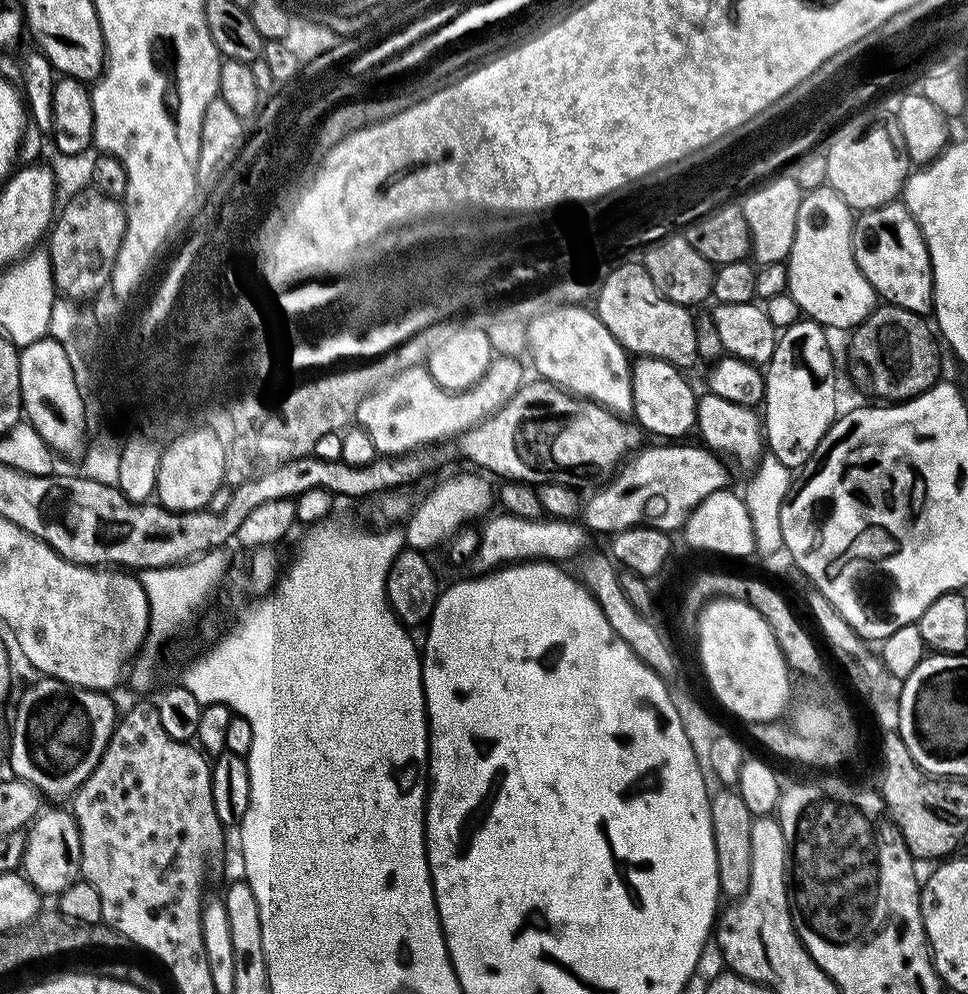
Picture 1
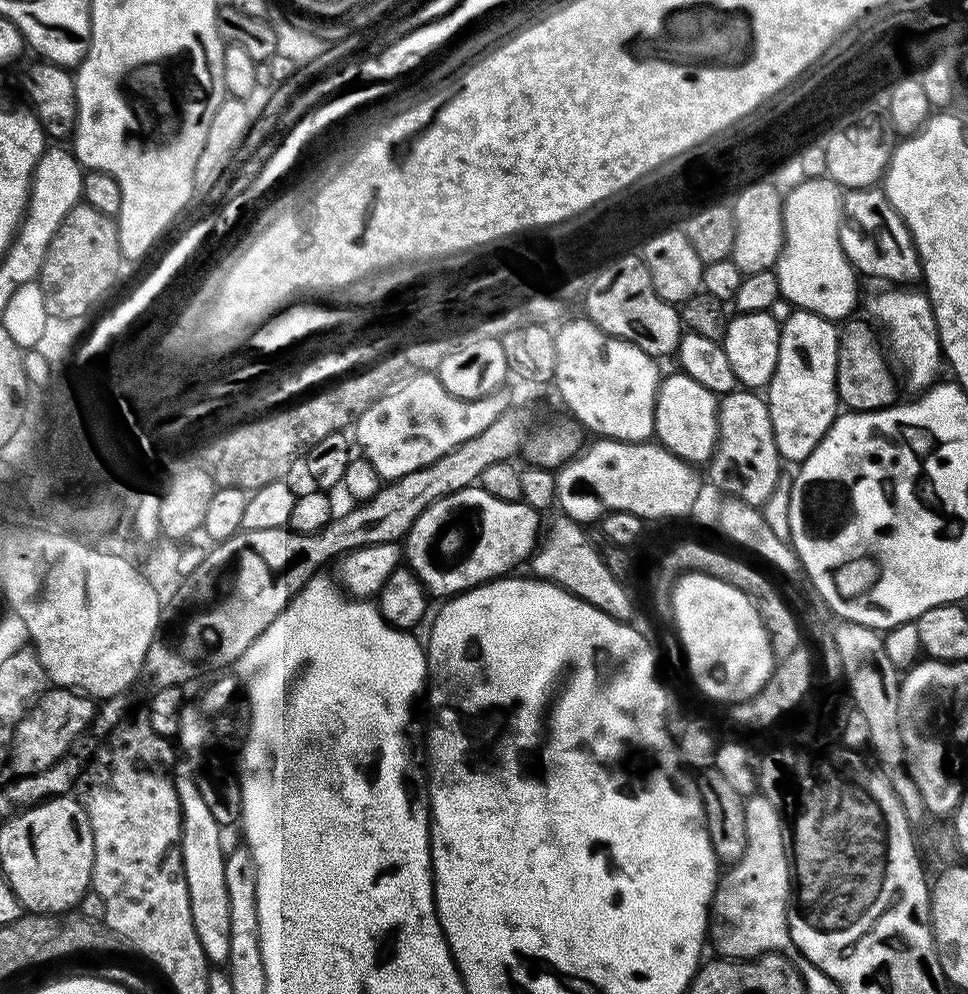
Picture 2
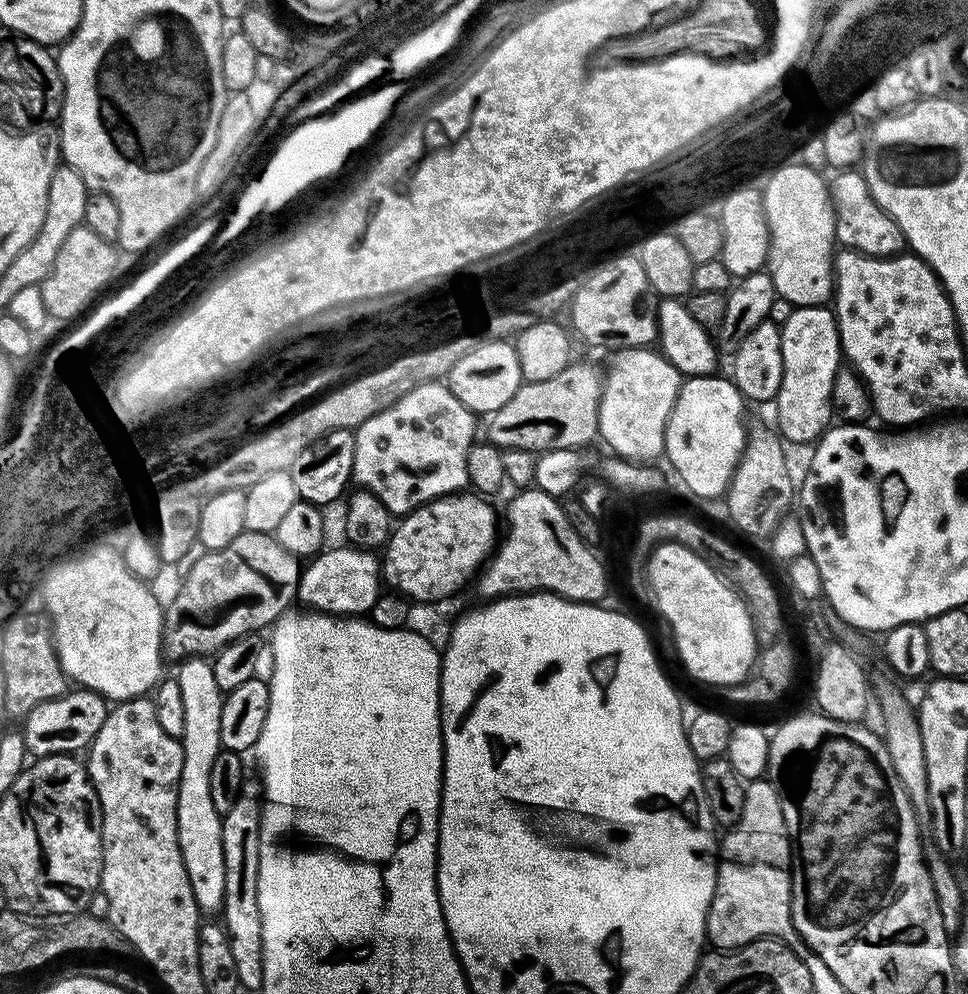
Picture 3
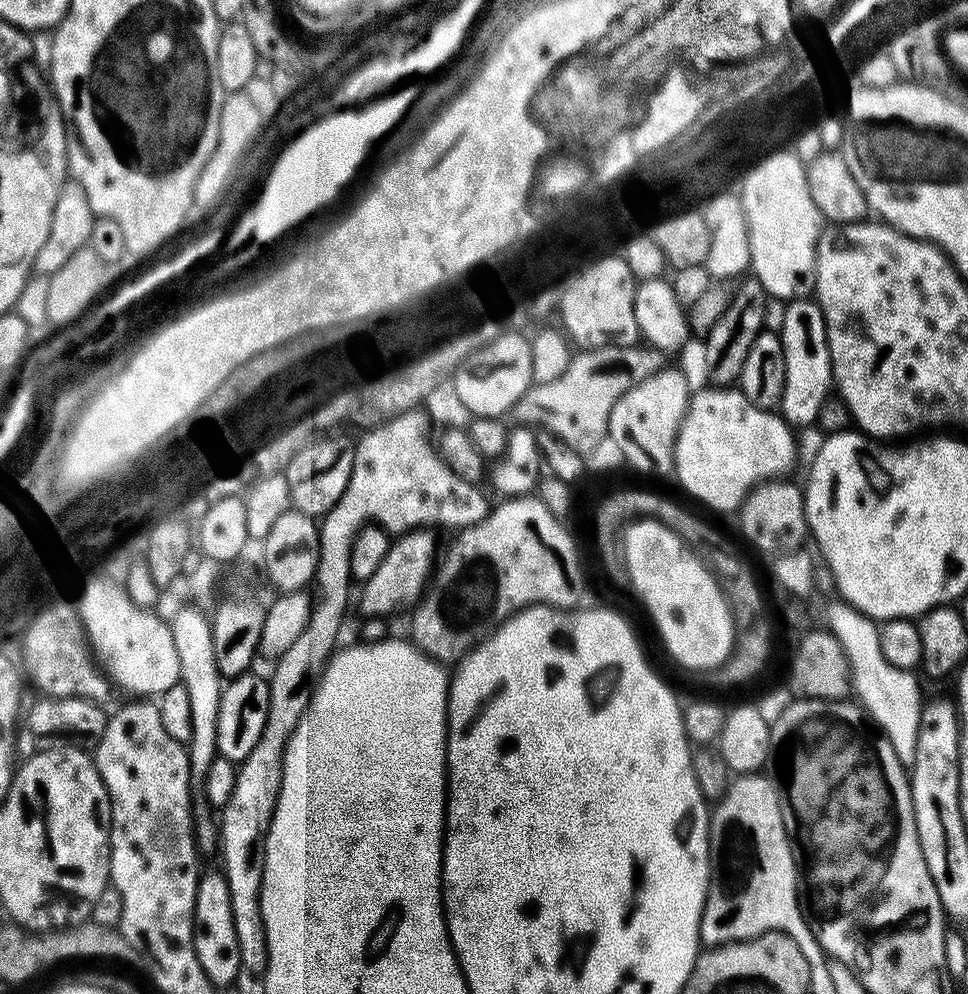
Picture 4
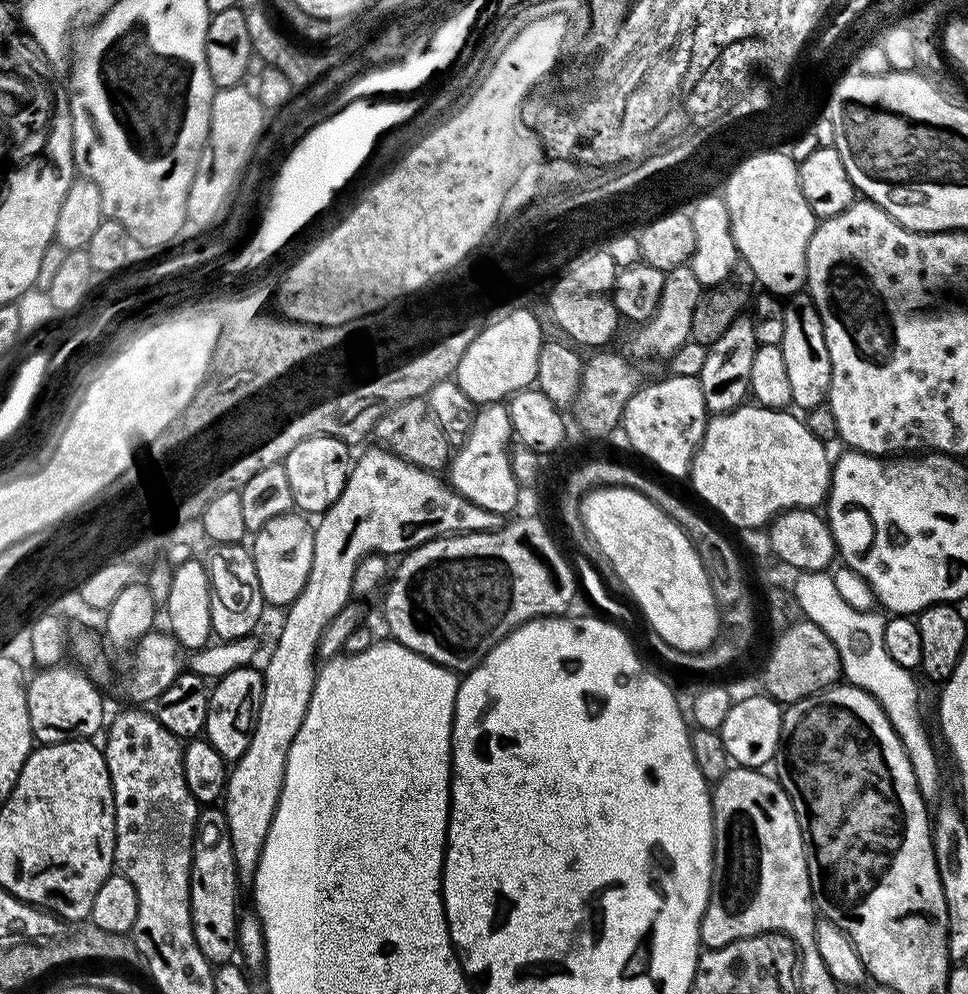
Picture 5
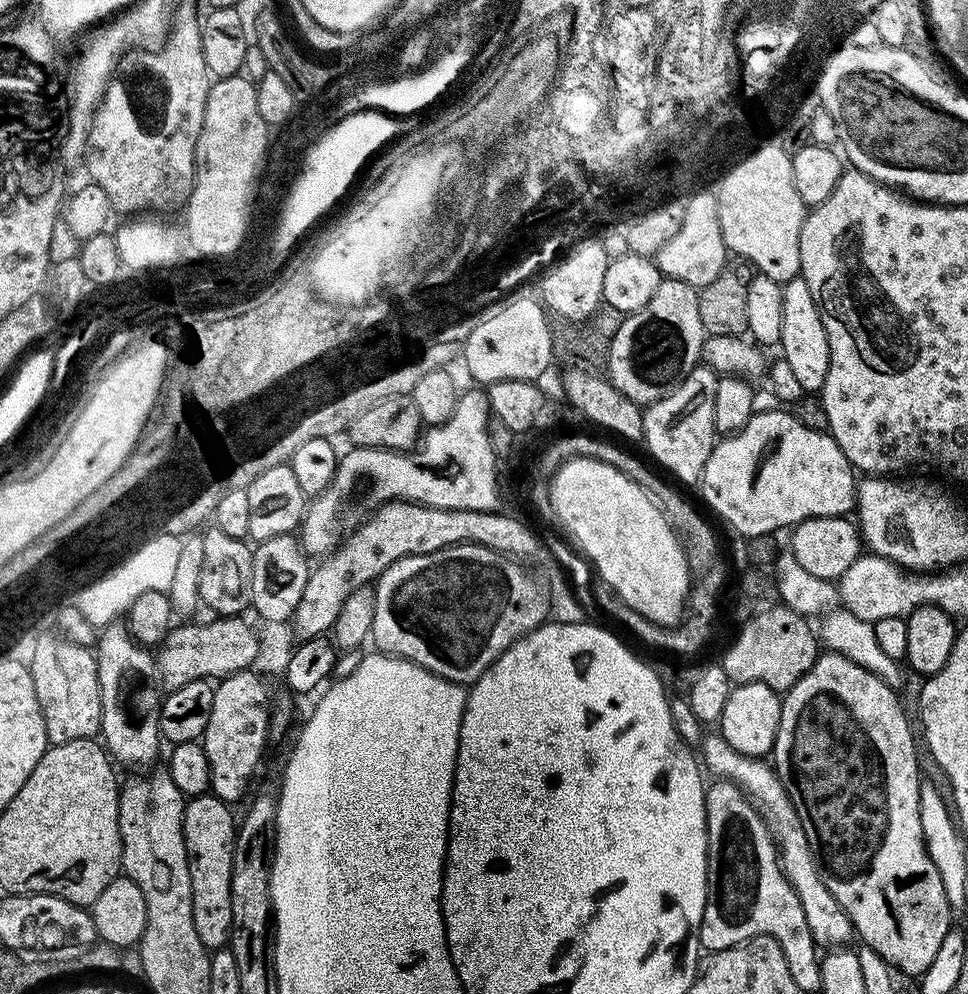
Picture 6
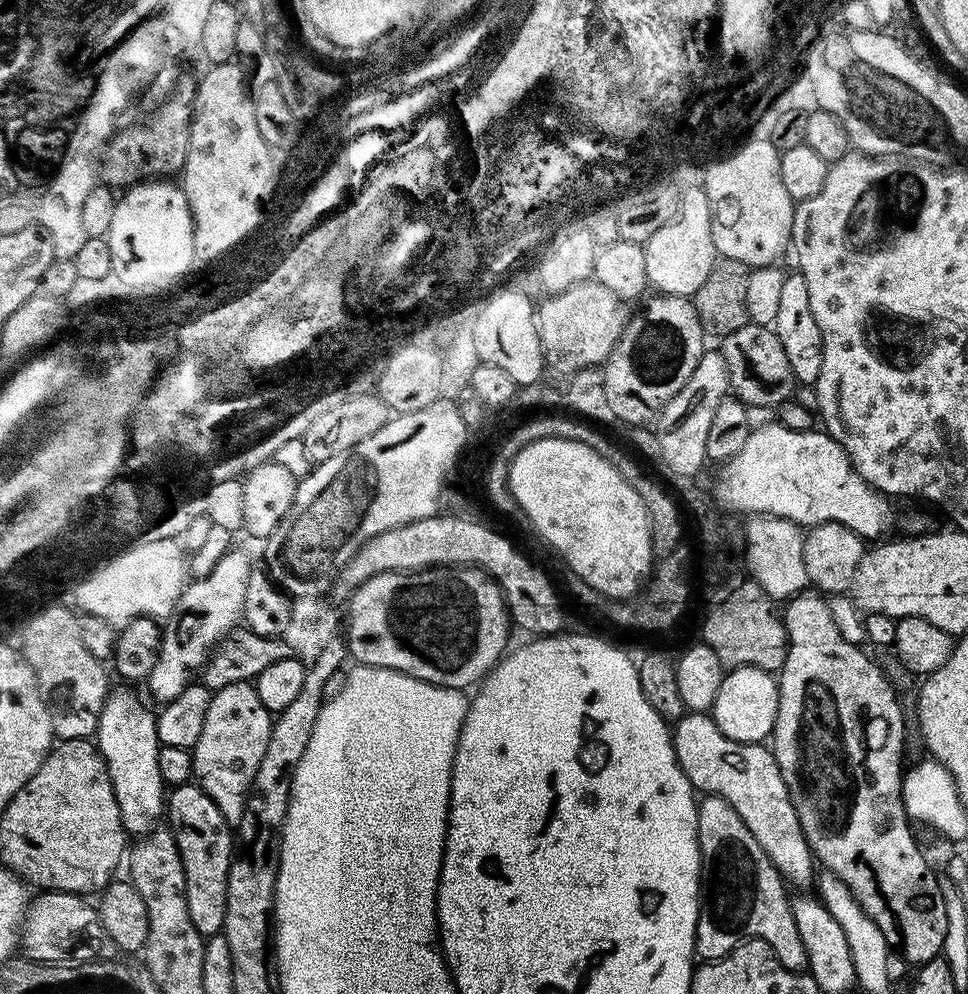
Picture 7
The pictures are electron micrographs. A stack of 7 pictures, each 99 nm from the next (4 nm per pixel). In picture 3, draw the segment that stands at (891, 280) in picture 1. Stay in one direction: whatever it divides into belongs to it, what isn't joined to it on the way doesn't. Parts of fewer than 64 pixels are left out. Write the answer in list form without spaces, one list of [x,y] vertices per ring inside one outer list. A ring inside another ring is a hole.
[[[840,170],[835,173],[836,177],[830,180],[830,195],[832,208],[836,211],[836,239],[845,249],[864,253],[865,256],[895,256],[903,253],[906,241],[902,230],[874,202],[870,190],[864,181],[863,171]]]

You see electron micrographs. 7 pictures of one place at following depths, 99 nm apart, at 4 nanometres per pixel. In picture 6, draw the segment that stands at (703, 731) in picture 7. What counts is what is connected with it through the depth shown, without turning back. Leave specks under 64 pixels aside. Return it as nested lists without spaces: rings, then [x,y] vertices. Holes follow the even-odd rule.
[[[710,734],[705,735],[699,745],[698,752],[702,757],[703,767],[707,771],[709,768],[714,774],[713,777],[728,780],[731,784],[737,784],[745,796],[755,804],[760,815],[764,817],[764,821],[767,822],[768,828],[772,832],[772,839],[776,842],[780,868],[783,869],[784,876],[790,882],[794,894],[798,894],[798,902],[802,902],[802,914],[806,914],[806,926],[810,926],[810,934],[814,938],[814,942],[818,946],[851,945],[853,943],[851,940],[854,940],[854,929],[850,918],[846,914],[846,910],[842,906],[838,906],[834,894],[830,894],[830,890],[826,890],[826,882],[822,882],[822,878],[818,874],[818,866],[814,862],[814,854],[806,842],[806,830],[802,830],[802,822],[798,822],[798,814],[794,810],[794,806],[790,802],[782,782],[776,776],[775,767],[767,759],[758,756],[747,756],[738,750],[734,750],[734,746],[730,746],[730,742],[726,742],[726,738],[719,734],[713,734],[713,736],[710,736]]]

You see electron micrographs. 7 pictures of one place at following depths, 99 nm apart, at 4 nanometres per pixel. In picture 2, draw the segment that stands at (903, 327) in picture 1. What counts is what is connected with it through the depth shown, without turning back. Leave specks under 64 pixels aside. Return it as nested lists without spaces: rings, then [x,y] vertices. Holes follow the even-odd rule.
[[[849,319],[839,329],[840,357],[836,367],[836,395],[845,409],[853,412],[877,412],[880,408],[890,408],[897,403],[898,380],[894,372],[892,377],[892,372],[888,369],[890,360],[877,329],[867,319],[856,319]]]

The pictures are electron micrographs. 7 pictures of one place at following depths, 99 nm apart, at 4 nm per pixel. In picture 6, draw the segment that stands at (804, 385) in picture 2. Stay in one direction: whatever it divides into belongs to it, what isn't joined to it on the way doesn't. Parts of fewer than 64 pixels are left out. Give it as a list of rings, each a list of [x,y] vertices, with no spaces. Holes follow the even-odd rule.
[[[804,279],[789,280],[783,285],[783,289],[782,334],[778,348],[779,351],[784,351],[781,352],[782,358],[790,362],[792,373],[798,378],[799,385],[804,387],[805,393],[816,394],[823,389],[826,370],[830,370],[830,342],[826,338],[814,294],[810,294],[810,286],[806,286]]]

